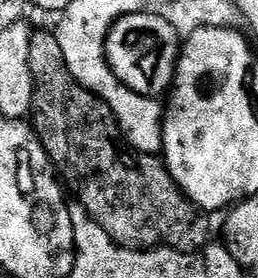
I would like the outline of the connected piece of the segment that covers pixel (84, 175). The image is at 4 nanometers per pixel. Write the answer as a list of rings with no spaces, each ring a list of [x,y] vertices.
[[[36,29],[31,36],[29,44],[29,72],[33,72],[33,104],[31,105],[31,114],[33,121],[33,129],[36,136],[39,137],[39,142],[45,148],[47,157],[52,167],[57,168],[61,175],[62,181],[65,183],[66,189],[71,190],[76,194],[78,205],[86,208],[88,216],[99,227],[111,237],[117,245],[123,247],[124,250],[154,250],[156,248],[166,248],[176,250],[178,254],[193,254],[198,255],[203,247],[208,245],[207,238],[207,218],[208,215],[199,207],[194,206],[187,197],[183,195],[177,183],[173,180],[173,176],[167,170],[167,164],[163,161],[158,153],[151,154],[147,150],[132,150],[127,145],[126,141],[121,140],[121,131],[117,120],[113,116],[113,112],[109,108],[109,104],[105,104],[105,100],[101,100],[93,92],[89,92],[79,83],[73,76],[73,72],[69,72],[69,68],[65,64],[65,52],[61,52],[61,44],[59,43],[58,33],[47,30]]]

